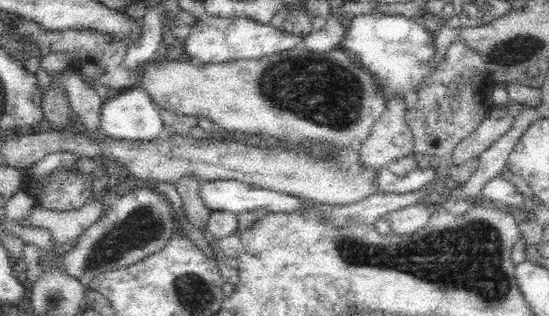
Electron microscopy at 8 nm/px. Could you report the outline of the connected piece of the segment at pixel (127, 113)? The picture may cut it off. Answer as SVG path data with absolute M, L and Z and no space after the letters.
M137 85L113 92L111 99L105 101L100 109L100 129L108 138L128 139L129 141L151 141L164 132L164 123L159 116L160 107Z

